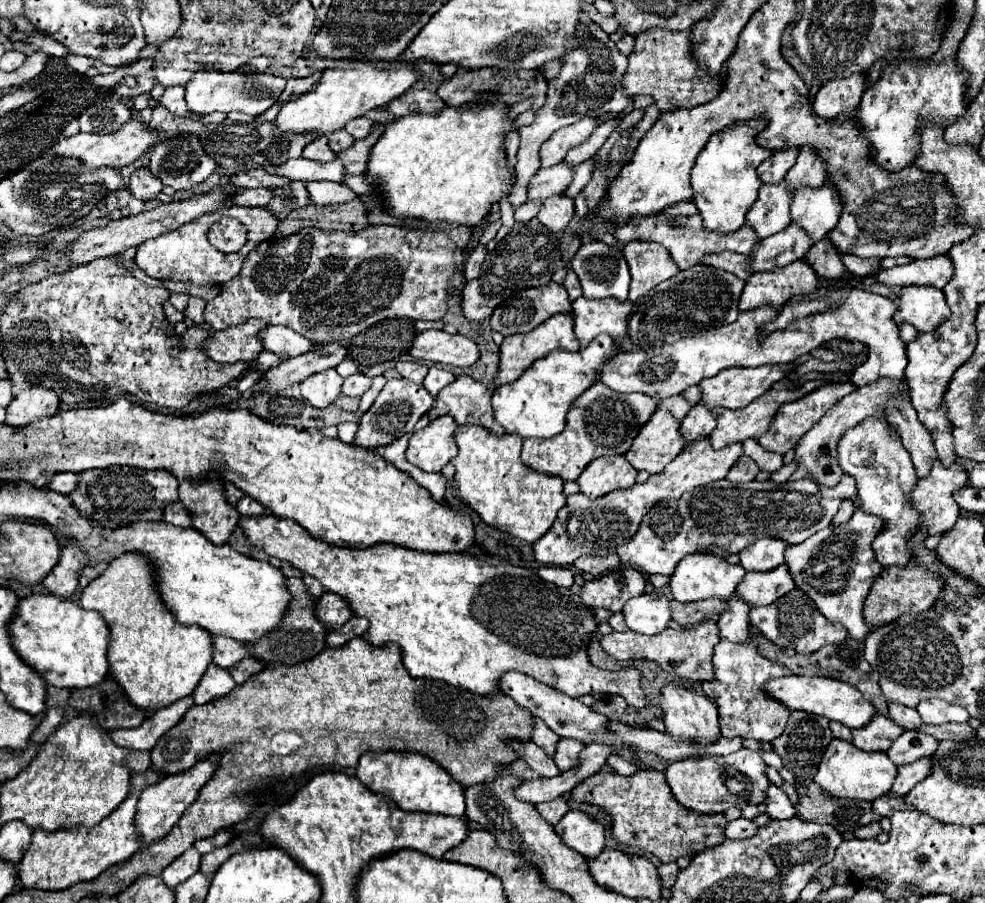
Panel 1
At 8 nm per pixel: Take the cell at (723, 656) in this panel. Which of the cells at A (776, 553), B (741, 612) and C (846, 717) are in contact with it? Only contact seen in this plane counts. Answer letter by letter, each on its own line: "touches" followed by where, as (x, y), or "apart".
A: apart
B: touches (735, 642)
C: touches (774, 698)

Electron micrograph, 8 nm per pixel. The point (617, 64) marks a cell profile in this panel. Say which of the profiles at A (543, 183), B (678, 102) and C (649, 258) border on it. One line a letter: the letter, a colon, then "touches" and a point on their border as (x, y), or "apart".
A: touches (529, 181)
B: touches (623, 86)
C: apart

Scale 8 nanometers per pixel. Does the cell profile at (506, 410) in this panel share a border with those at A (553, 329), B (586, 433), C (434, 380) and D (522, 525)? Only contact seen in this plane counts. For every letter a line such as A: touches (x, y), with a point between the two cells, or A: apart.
A: touches (534, 362)
B: touches (566, 416)
C: apart
D: touches (515, 434)

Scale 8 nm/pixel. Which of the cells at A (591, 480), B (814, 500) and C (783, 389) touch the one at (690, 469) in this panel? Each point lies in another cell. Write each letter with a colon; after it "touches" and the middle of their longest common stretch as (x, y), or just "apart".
A: touches (607, 493)
B: touches (661, 501)
C: touches (723, 447)

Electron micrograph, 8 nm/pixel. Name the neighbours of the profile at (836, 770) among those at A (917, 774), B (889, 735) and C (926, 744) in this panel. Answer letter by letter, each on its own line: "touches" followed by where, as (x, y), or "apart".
A: touches (893, 781)
B: touches (866, 750)
C: touches (890, 760)

